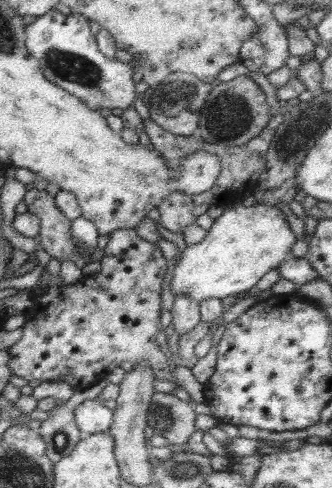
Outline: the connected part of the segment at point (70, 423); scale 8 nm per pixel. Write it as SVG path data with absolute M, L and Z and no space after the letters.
M101 378L91 387L75 390L74 395L65 405L55 406L48 414L49 417L41 421L37 430L46 445L46 455L56 463L71 453L82 440L82 433L77 427L74 410L81 404L83 397L95 397L109 384L107 378Z

